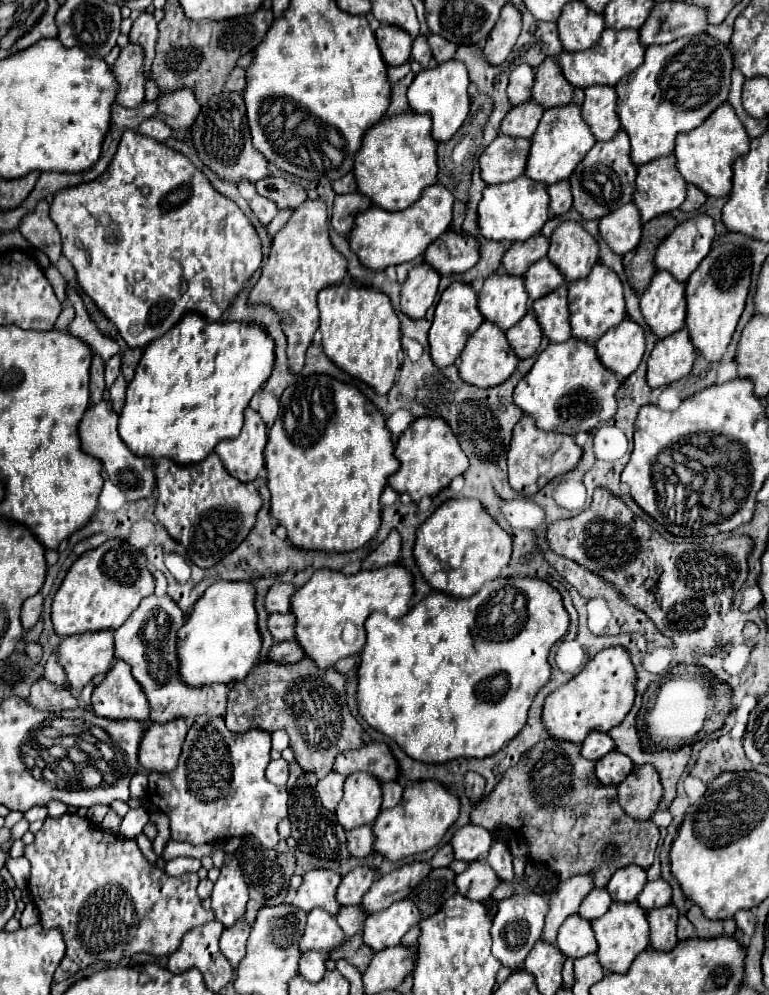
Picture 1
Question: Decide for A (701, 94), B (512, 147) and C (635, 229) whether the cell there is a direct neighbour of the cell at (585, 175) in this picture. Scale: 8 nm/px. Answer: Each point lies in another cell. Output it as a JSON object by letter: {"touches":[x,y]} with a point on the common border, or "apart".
{"A":{"touches":[630,146]},"B":"apart","C":{"touches":[616,209]}}

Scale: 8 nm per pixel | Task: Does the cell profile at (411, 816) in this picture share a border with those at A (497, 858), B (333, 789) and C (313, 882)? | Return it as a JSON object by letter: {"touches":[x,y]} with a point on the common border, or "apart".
{"A":"apart","B":"apart","C":"apart"}

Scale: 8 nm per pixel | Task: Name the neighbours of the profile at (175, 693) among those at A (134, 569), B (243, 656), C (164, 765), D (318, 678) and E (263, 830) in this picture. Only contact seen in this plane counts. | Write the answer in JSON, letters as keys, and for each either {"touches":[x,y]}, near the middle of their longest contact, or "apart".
{"A":{"touches":[133,610]},"B":{"touches":[179,664]},"C":{"touches":[169,720]},"D":{"touches":[226,701]},"E":{"touches":[207,715]}}

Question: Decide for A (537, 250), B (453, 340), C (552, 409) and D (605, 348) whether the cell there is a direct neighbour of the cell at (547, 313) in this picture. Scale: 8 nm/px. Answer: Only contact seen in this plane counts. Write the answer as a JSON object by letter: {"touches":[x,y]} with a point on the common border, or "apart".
{"A":"apart","B":"apart","C":{"touches":[562,341]},"D":"apart"}

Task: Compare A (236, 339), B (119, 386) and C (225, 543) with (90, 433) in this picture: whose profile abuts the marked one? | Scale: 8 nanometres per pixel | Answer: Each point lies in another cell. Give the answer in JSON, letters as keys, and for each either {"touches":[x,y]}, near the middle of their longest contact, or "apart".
{"A":{"touches":[128,446]},"B":{"touches":[112,409]},"C":{"touches":[155,477]}}

